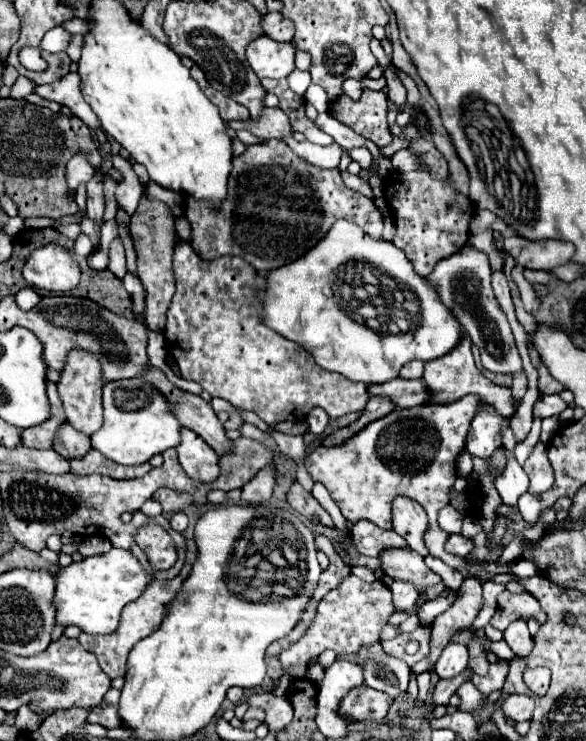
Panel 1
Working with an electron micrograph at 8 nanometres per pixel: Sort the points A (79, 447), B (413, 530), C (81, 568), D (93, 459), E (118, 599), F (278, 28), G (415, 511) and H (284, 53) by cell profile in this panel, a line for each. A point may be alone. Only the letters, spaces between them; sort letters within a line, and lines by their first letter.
A
B G
C E
D
F
H

